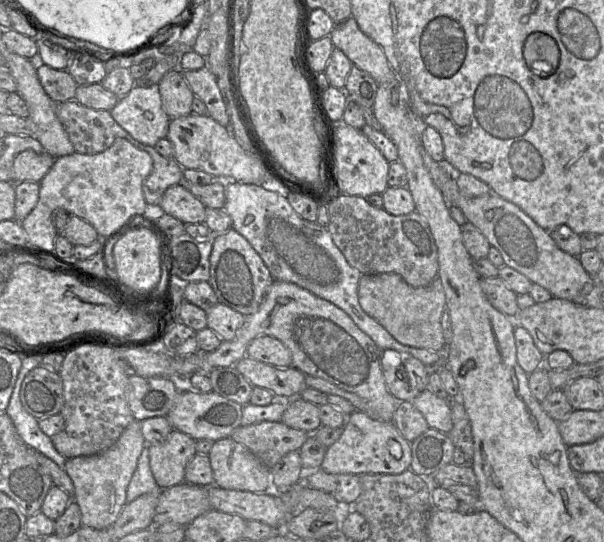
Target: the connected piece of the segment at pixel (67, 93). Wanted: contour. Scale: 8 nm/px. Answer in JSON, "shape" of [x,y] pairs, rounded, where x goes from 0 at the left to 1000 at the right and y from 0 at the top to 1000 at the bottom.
{"shape":[[[65,114],[60,125],[71,162],[91,190],[124,183],[129,155],[111,129],[89,127]]]}

